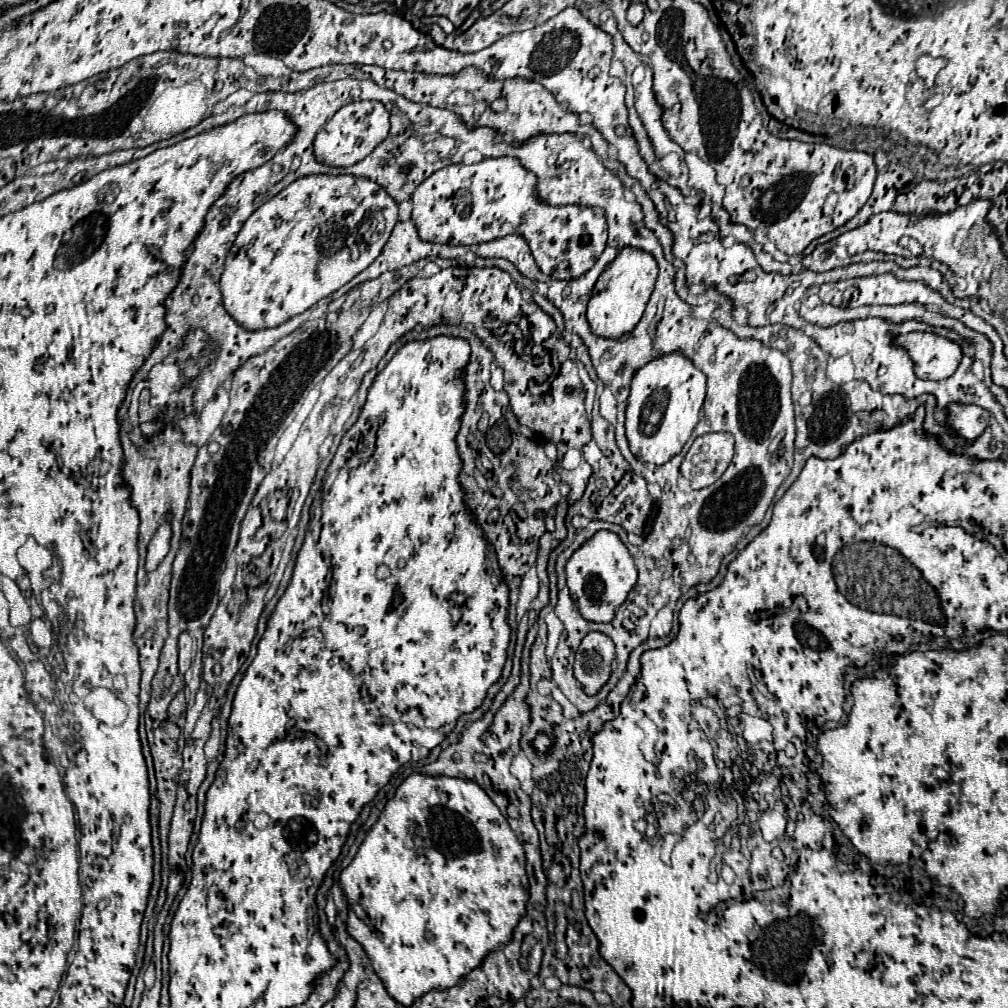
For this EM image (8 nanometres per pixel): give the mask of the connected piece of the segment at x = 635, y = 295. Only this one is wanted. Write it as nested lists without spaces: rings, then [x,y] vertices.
[[[632,246],[622,248],[616,254],[616,258],[604,268],[600,278],[596,280],[596,286],[592,288],[588,310],[586,310],[586,318],[592,334],[612,340],[632,334],[650,300],[656,276],[658,276],[658,264],[650,252]]]

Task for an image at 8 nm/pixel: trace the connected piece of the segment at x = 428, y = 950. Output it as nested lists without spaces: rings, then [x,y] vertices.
[[[410,774],[396,790],[394,798],[390,798],[380,812],[376,824],[368,830],[364,842],[360,844],[354,860],[348,868],[340,874],[340,888],[346,894],[348,900],[348,918],[346,918],[346,930],[348,934],[364,948],[366,956],[370,958],[370,964],[378,978],[382,980],[386,992],[404,1006],[410,1006],[414,998],[430,992],[430,990],[444,990],[460,982],[464,974],[468,974],[472,968],[480,966],[482,958],[498,948],[500,944],[508,944],[512,938],[512,930],[518,924],[518,920],[524,916],[524,906],[528,900],[528,878],[524,870],[526,858],[524,848],[516,840],[516,834],[510,830],[506,816],[498,810],[498,806],[490,800],[490,796],[472,780],[468,778],[444,778],[444,776],[428,776],[428,774]]]

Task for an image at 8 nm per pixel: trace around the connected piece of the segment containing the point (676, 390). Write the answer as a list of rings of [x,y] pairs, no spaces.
[[[680,350],[654,358],[632,376],[626,406],[626,438],[632,454],[646,464],[664,464],[682,450],[698,424],[698,412],[706,396],[706,374],[692,366]]]

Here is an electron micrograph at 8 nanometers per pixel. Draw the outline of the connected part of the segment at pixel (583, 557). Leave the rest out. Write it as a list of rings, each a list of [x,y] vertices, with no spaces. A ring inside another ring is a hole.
[[[598,530],[566,562],[566,584],[580,614],[592,622],[610,622],[614,610],[626,600],[638,572],[626,544],[610,530]]]

